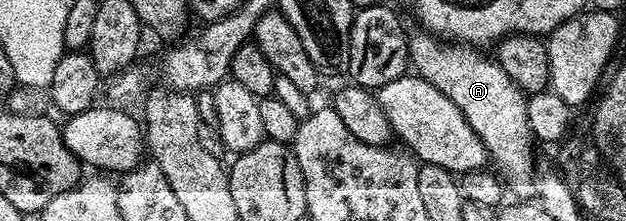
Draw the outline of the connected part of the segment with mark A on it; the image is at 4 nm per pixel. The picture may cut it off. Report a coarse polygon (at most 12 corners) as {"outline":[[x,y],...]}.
{"outline":[[427,32],[415,76],[462,111],[507,184],[531,186],[525,94],[491,56]]}

